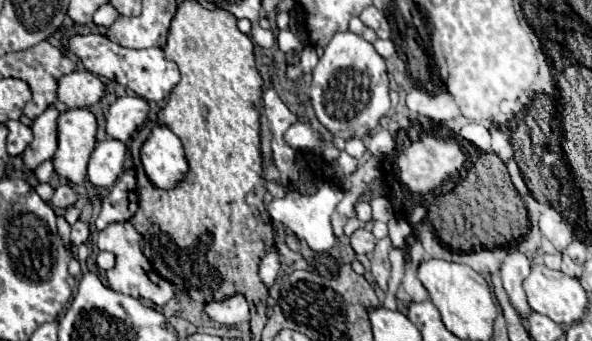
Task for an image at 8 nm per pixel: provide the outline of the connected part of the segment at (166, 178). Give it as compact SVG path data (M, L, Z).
M155 127L141 149L143 169L159 189L175 189L187 175L189 165L179 137L167 127Z

